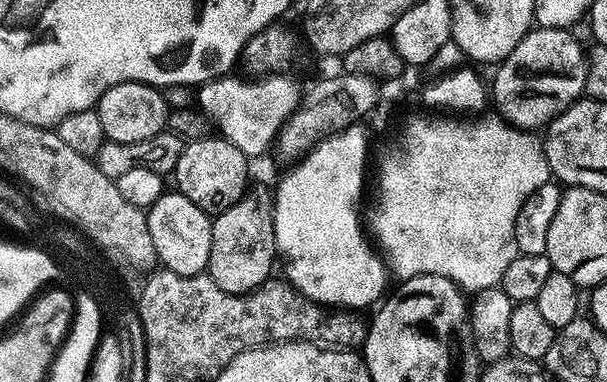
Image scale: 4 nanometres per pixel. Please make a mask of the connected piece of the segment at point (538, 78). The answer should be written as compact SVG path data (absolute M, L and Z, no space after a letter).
M538 26L532 28L512 48L512 52L497 67L494 74L494 90L492 86L492 106L498 117L503 118L511 126L517 126L520 130L531 132L541 131L550 125L556 116L560 116L574 102L583 97L586 89L586 59L584 46L575 38L569 29L557 30L556 28L544 28Z

